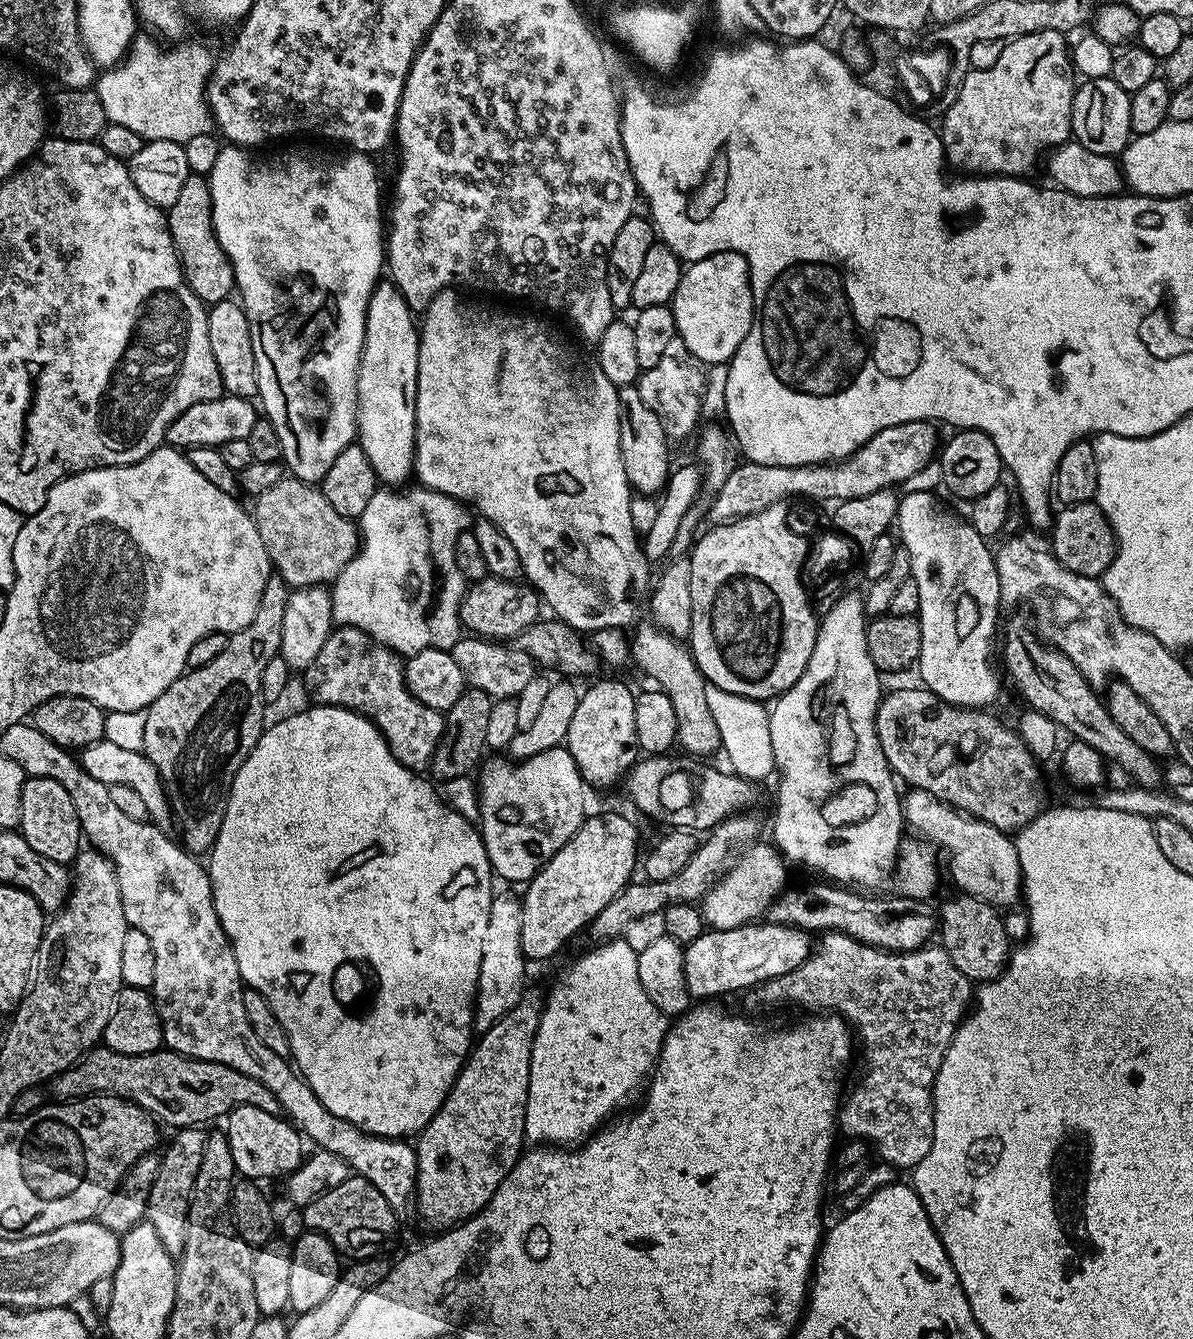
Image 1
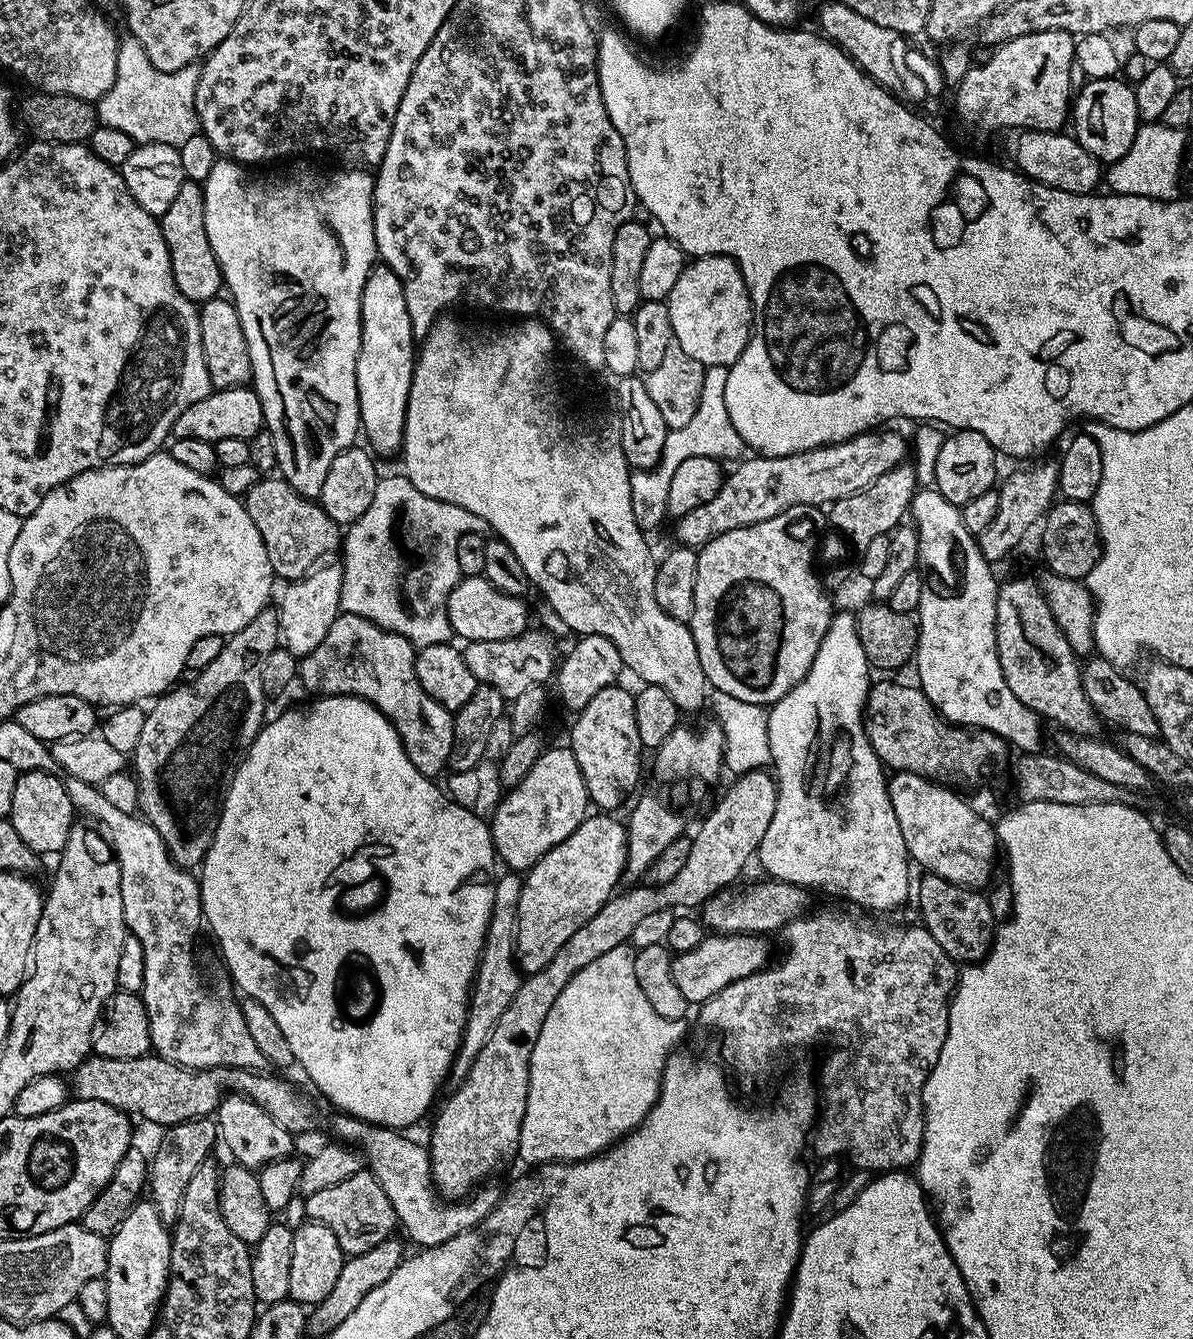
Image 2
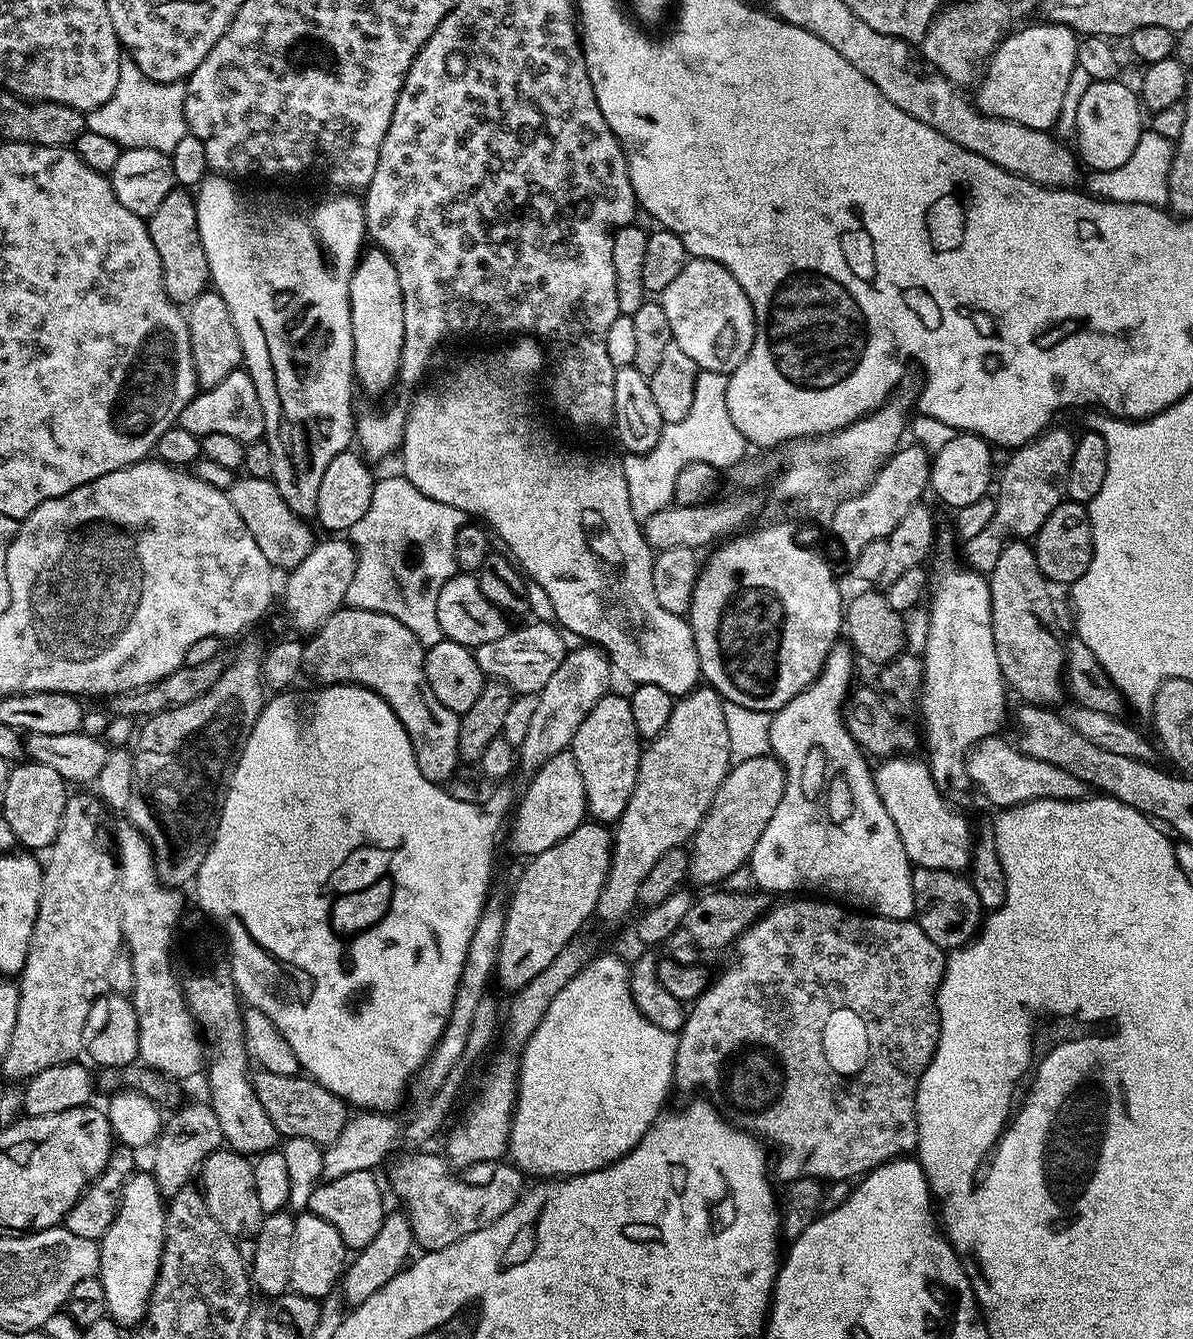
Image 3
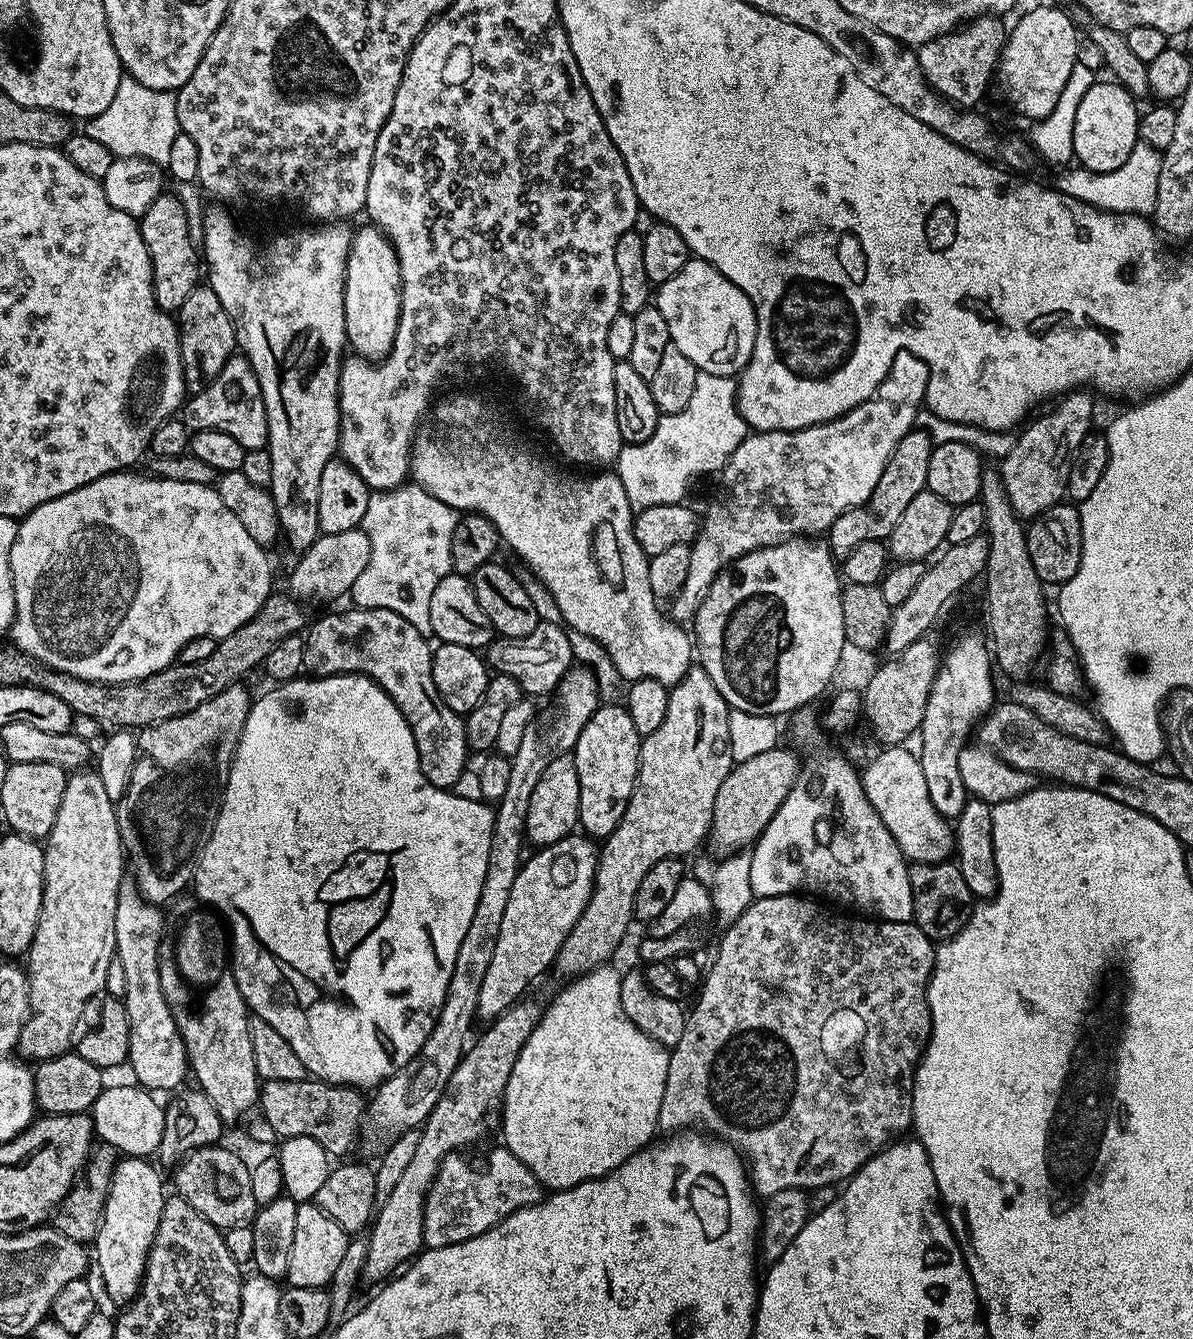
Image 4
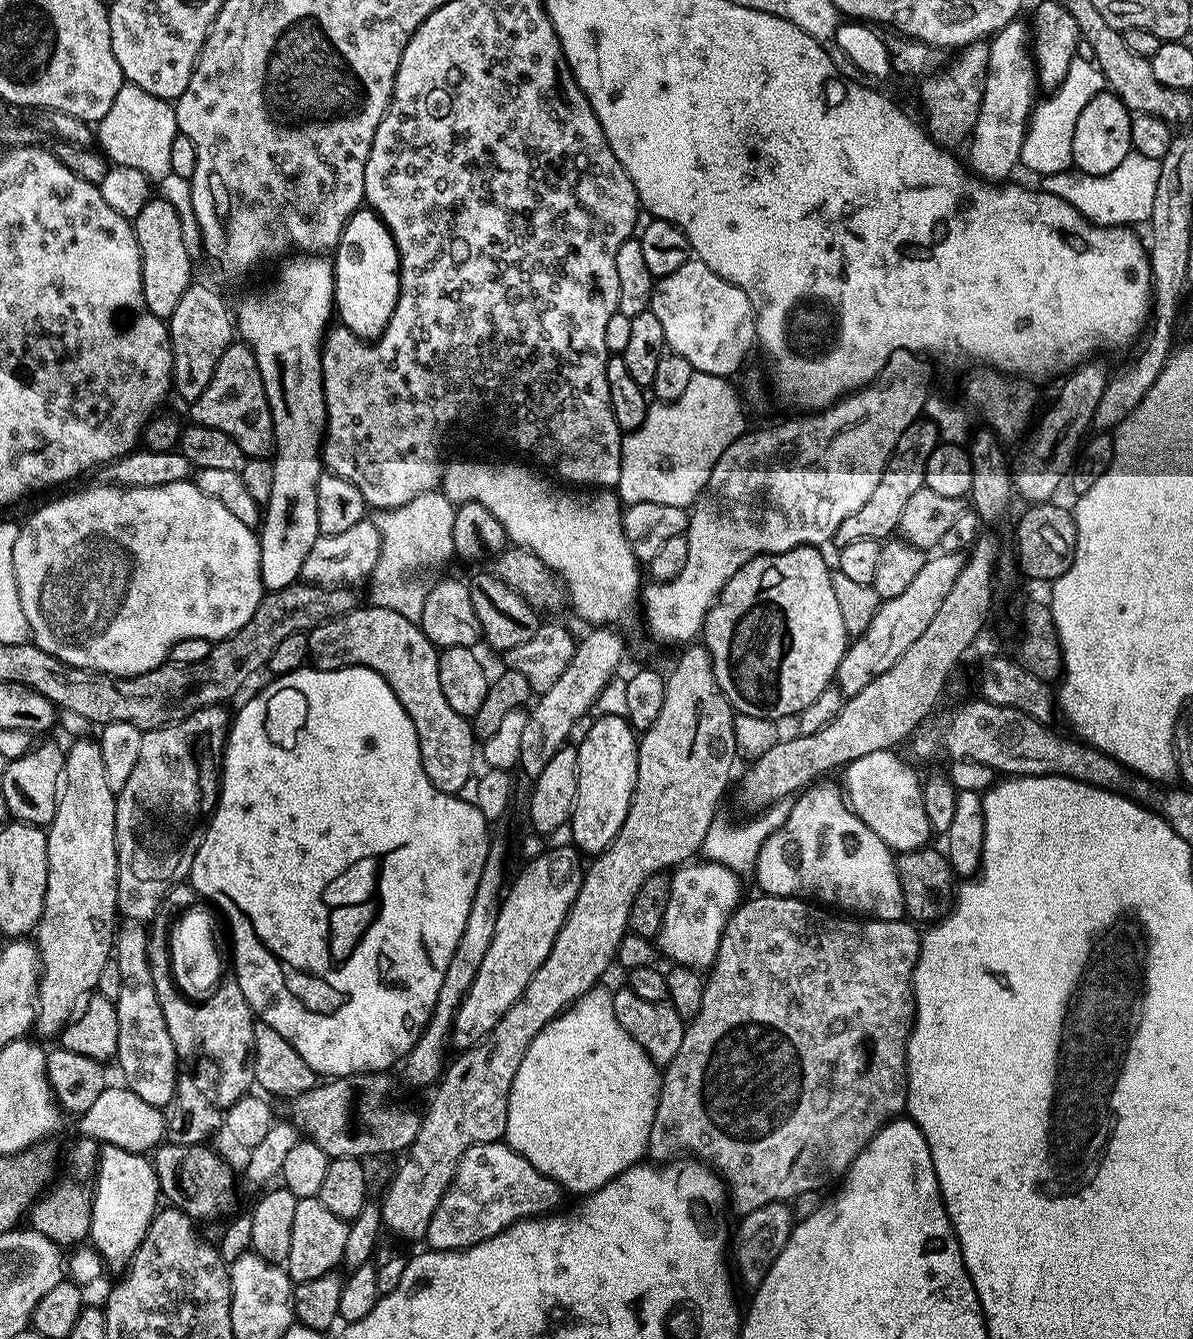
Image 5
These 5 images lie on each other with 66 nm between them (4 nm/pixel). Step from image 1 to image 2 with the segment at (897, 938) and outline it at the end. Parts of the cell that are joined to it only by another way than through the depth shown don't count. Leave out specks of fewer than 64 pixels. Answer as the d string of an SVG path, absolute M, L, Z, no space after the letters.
M764 878L761 884L748 884L745 888L741 886L729 886L723 892L714 894L702 905L702 923L705 929L716 934L731 934L734 932L746 932L749 934L769 934L768 932L779 933L790 922L794 922L798 917L805 915L812 904L813 893L807 888L782 882L771 878Z

